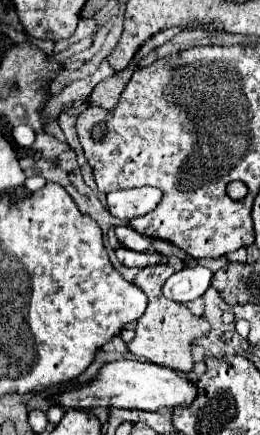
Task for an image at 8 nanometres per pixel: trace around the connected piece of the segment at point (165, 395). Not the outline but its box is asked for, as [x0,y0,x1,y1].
[53,359,197,411]

